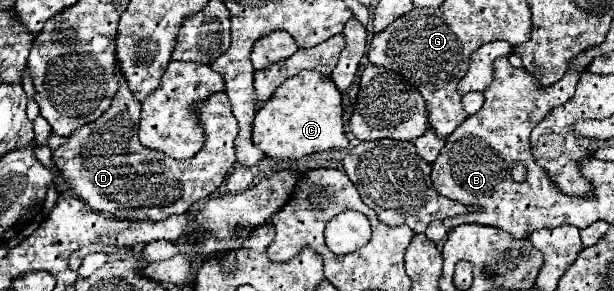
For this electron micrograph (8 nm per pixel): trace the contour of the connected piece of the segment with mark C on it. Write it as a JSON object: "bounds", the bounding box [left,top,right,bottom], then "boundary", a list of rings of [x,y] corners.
{"bounds":[252,70,348,158],"boundary":[[[302,70],[276,88],[276,94],[256,112],[252,140],[270,158],[302,158],[312,152],[346,148],[348,138],[342,114],[342,94],[336,84],[314,70]]]}

